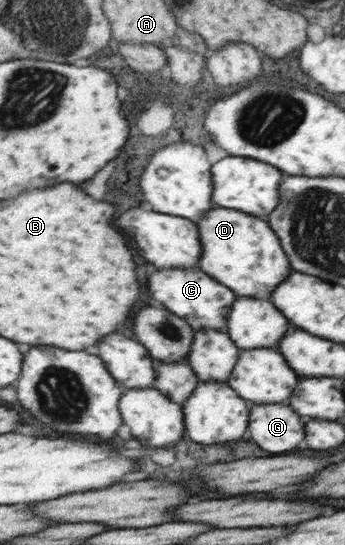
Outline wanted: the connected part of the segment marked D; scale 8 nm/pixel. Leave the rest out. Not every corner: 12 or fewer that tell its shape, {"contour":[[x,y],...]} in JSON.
{"contour":[[216,206],[198,267],[270,299],[293,272],[266,218]]}

